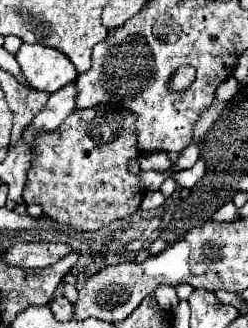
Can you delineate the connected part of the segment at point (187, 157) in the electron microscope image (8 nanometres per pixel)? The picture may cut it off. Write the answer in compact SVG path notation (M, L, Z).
M192 142L182 153L178 160L174 163L174 170L184 170L191 168L198 160L200 154L199 145Z

